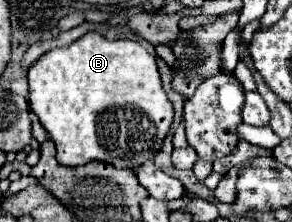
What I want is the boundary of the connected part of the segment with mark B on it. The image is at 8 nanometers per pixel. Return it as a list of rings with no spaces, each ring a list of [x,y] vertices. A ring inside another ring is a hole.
[[[87,32],[85,36],[81,36],[79,40],[75,40],[69,46],[63,48],[55,48],[55,50],[47,50],[31,68],[29,68],[29,106],[31,110],[37,114],[37,118],[41,120],[43,128],[49,132],[49,138],[55,142],[57,148],[57,160],[63,166],[83,166],[91,160],[101,160],[107,164],[113,164],[117,168],[133,168],[139,164],[145,164],[147,160],[153,160],[155,152],[161,150],[163,138],[169,132],[169,126],[173,122],[173,106],[167,100],[163,86],[161,86],[161,78],[159,78],[159,70],[155,64],[155,56],[151,56],[139,42],[135,40],[107,40],[105,36],[101,36],[99,32]]]

